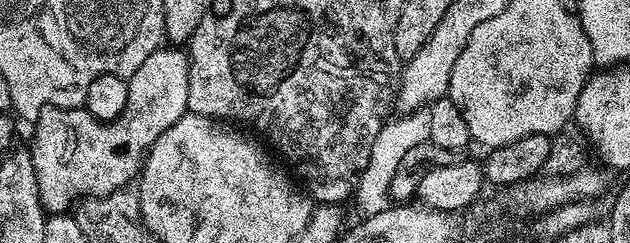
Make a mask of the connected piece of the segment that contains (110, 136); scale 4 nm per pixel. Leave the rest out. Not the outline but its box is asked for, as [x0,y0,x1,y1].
[31,46,189,214]

